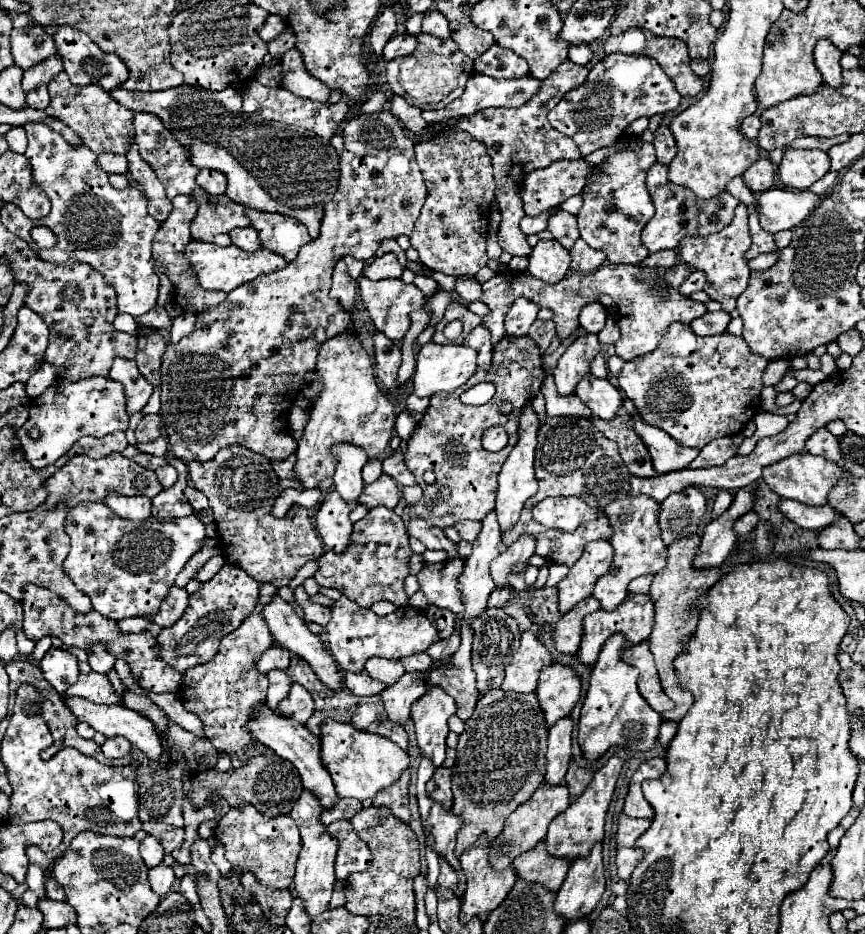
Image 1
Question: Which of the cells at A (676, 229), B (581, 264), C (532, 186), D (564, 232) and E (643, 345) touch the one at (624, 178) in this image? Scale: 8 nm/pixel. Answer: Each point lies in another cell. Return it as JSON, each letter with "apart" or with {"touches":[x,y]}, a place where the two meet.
{"A":{"touches":[654,209]},"B":{"touches":[596,249]},"C":{"touches":[586,180]},"D":{"touches":[578,225]},"E":{"touches":[623,263]}}

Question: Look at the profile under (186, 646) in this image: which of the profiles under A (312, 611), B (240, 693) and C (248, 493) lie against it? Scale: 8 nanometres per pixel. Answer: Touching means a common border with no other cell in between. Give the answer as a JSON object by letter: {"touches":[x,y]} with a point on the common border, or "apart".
{"A":"apart","B":{"touches":[227,634]},"C":{"touches":[243,571]}}

